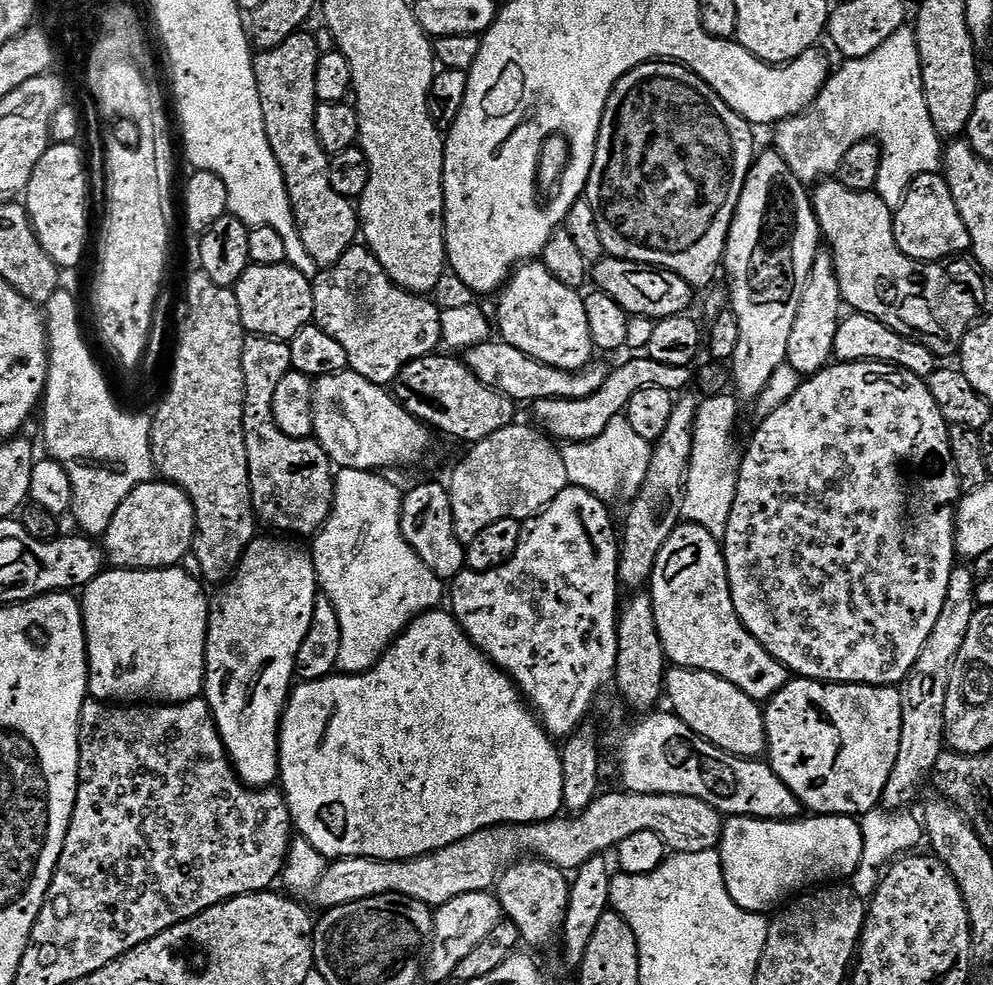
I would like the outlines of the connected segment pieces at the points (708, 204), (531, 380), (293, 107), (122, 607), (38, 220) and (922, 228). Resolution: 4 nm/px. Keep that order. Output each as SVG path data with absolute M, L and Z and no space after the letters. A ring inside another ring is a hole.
M653 62L638 66L626 73L614 86L606 102L606 110L602 114L600 133L596 139L594 166L590 170L586 193L590 206L594 206L594 214L598 214L598 234L602 234L602 246L605 253L608 256L617 256L619 260L633 260L636 264L665 268L684 278L694 290L704 287L707 289L709 287L707 284L715 278L716 272L718 276L721 271L728 231L732 225L748 171L752 169L752 161L758 155L758 147L756 148L756 140L752 137L752 132L754 132L753 125L742 119L730 106L726 106L726 102L722 102L722 98L705 80L698 78L698 74L694 74L683 64Z
M490 338L478 346L469 348L462 356L464 365L473 372L486 386L490 386L495 392L509 396L513 402L528 400L577 400L578 398L590 398L606 382L610 368L599 362L593 362L587 368L579 372L567 372L561 368L550 366L546 362L538 362L530 358L522 350L510 346L503 338Z
M301 30L286 38L282 46L274 46L274 50L257 51L252 69L258 82L266 138L270 138L270 150L274 150L274 158L278 158L299 237L310 258L323 270L338 262L342 254L355 245L360 231L355 205L330 186L330 157L322 142L318 142L318 130L314 130L318 103L314 74L318 71L321 51L321 45L316 45L308 30Z
M112 568L83 589L91 699L184 704L203 693L210 600L204 597L205 585L182 569Z
M52 144L44 151L26 189L26 207L42 250L62 270L76 268L88 248L88 176L76 144Z
M940 172L914 178L902 206L895 208L892 221L898 250L912 260L944 262L971 249L970 230L966 230L966 222L962 222L962 214L954 203L954 194L950 194L950 186Z

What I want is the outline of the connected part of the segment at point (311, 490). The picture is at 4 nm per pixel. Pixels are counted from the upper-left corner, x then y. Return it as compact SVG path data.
M245 335L242 346L244 441L246 442L248 477L252 491L252 509L256 511L257 521L263 527L265 524L268 527L265 529L273 533L287 534L292 538L300 538L296 536L312 538L324 527L324 523L327 522L332 512L332 501L336 498L334 465L319 440L290 438L290 434L282 434L282 430L278 430L278 422L274 418L274 394L278 391L278 382L282 382L282 378L286 378L286 374L291 371L289 341L275 340L269 336Z

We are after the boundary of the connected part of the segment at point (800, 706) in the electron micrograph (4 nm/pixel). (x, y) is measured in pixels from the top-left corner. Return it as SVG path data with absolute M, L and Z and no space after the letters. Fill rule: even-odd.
M789 679L788 685L778 690L764 708L767 763L772 765L774 774L790 786L809 813L861 818L884 799L886 782L890 782L890 774L898 758L898 742L902 738L903 701L901 689L896 686Z

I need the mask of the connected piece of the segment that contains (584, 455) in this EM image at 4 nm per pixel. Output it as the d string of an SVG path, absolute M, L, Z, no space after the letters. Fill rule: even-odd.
M627 415L616 416L602 430L602 434L585 444L563 445L564 461L569 485L586 490L605 502L612 502L615 496L631 498L646 482L646 474L652 462L653 445L646 438L638 438L634 426L630 426Z

